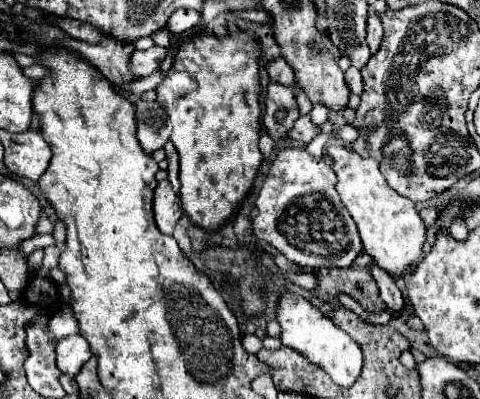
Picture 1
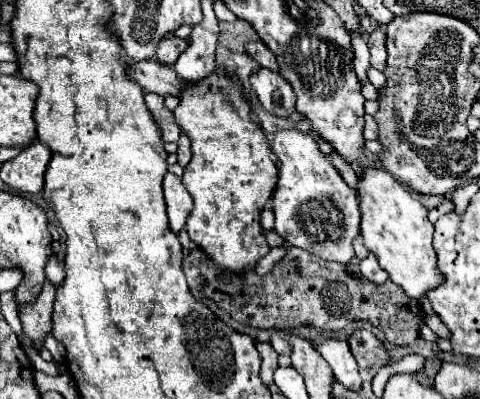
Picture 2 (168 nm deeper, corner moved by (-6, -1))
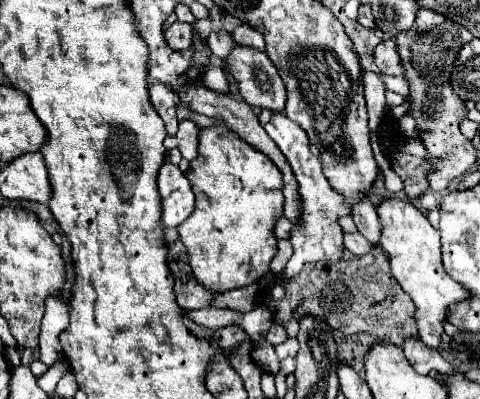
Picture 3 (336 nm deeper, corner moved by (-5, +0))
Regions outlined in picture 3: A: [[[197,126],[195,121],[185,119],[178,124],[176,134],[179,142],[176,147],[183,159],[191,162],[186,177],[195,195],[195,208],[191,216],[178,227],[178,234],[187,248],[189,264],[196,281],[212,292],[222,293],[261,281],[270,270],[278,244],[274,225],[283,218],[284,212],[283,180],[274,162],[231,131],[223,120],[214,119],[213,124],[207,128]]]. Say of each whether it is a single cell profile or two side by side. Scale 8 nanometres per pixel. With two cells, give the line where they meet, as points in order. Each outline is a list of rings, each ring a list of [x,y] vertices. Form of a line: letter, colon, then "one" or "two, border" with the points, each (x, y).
A: two, border (200, 128), (198, 131), (197, 152), (191, 161)

